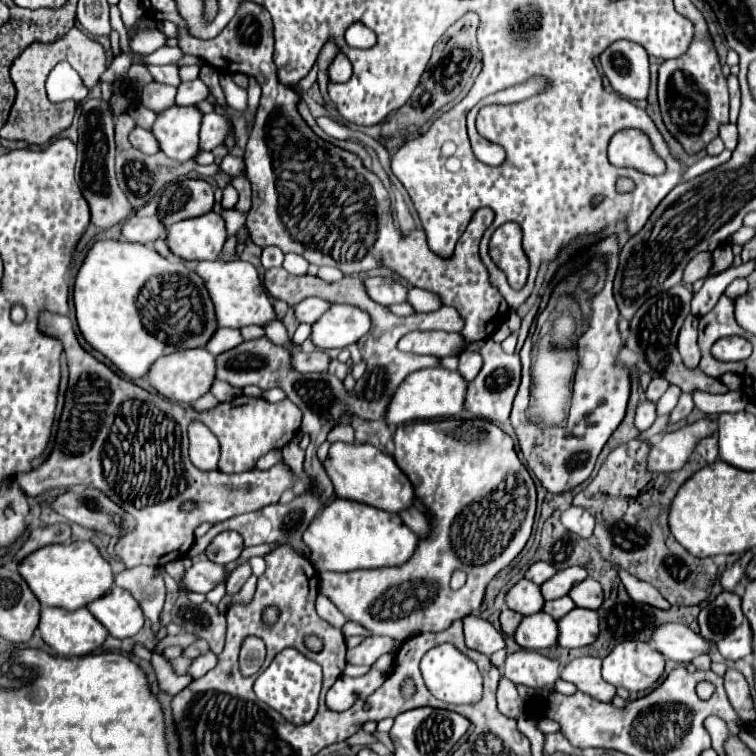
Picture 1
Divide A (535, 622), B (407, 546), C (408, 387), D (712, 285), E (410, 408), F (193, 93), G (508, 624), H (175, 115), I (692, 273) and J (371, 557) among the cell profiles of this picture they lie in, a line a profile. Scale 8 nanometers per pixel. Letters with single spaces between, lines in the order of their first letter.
A
B J
C E
D
F
G
H
I

